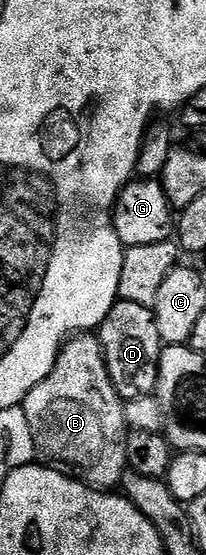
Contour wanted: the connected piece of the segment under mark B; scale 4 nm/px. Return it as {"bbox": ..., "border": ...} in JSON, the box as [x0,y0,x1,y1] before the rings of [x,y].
{"bbox":[22,336,130,491],"border":[[[73,336],[56,356],[52,374],[39,381],[28,392],[22,402],[22,408],[30,423],[36,448],[43,456],[45,453],[49,457],[47,458],[49,462],[71,471],[85,485],[91,485],[93,489],[112,491],[119,486],[128,469],[126,439],[130,430],[124,414],[124,402],[121,401],[104,362],[104,349],[100,345],[99,336]]]}

